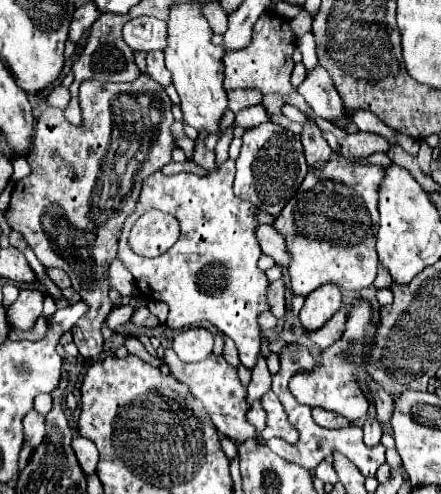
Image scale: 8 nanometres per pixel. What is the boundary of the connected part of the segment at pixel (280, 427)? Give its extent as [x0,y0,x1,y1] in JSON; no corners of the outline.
[261,392,299,442]

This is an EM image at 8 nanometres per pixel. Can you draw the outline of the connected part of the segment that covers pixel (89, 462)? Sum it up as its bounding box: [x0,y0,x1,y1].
[73,436,99,474]

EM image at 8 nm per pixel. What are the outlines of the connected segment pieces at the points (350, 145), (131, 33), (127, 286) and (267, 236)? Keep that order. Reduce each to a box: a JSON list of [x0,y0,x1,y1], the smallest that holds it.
[[341,132,389,160],[123,16,167,50],[109,258,135,296],[255,224,289,268]]

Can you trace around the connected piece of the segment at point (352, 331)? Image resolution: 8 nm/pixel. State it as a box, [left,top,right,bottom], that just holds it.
[289,298,373,422]

